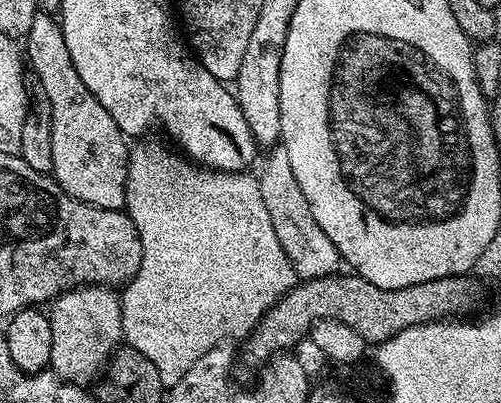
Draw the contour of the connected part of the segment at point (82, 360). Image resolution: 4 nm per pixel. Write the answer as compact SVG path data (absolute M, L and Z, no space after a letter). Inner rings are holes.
M77 285L56 296L54 302L51 304L52 311L47 312L48 320L50 321L50 329L52 330L52 348L50 349L50 367L55 371L61 379L65 379L67 383L74 383L77 385L87 384L87 379L92 379L96 374L101 374L102 368L107 364L110 355L110 349L120 347L124 338L124 330L122 329L122 313L120 312L120 295L117 294L113 288L103 285Z

